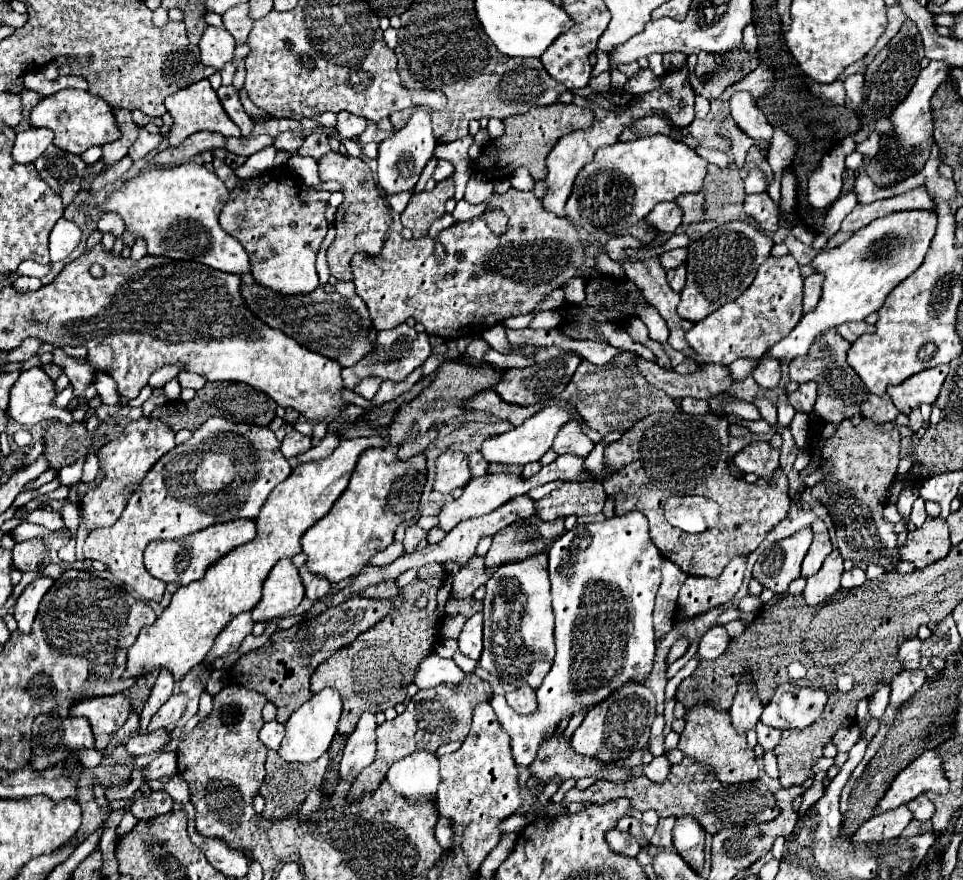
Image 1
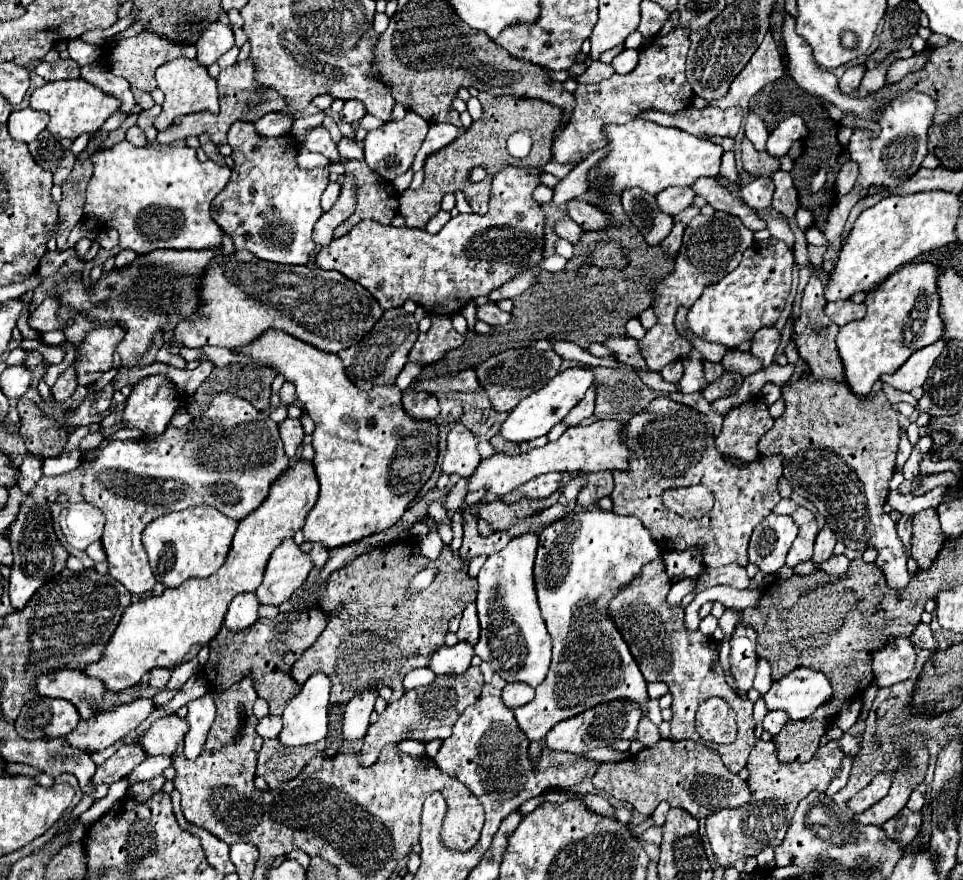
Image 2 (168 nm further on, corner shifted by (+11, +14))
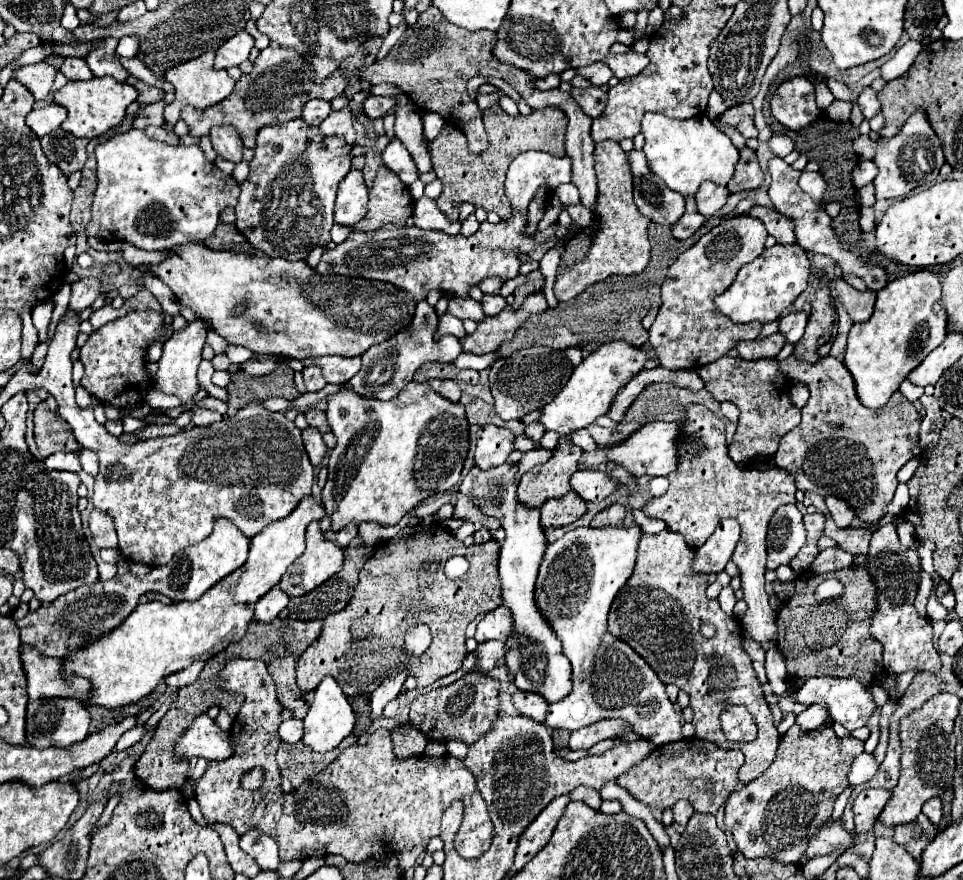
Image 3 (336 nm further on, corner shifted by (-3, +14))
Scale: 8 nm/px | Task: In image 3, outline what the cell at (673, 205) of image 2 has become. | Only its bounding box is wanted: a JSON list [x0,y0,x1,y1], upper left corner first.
[694,182,728,216]

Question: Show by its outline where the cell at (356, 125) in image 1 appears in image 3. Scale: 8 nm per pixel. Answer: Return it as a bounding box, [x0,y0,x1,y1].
[364,96,394,120]

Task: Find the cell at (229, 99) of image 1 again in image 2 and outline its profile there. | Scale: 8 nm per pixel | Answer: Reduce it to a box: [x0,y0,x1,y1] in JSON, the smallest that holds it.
[210,122,330,264]

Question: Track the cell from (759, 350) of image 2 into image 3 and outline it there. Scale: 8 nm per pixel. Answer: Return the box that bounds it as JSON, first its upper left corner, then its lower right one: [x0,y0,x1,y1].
[778,312,808,344]

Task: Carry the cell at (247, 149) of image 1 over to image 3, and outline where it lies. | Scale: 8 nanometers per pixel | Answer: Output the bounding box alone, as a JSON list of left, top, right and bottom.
[300,100,330,126]

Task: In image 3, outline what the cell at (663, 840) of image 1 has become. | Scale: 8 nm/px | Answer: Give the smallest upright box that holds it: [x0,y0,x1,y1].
[672,800,694,826]

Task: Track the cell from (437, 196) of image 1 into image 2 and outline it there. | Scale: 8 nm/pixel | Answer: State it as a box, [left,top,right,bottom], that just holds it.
[400,92,562,228]

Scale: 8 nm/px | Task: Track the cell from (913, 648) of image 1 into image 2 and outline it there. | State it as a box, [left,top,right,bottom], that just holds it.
[912,624,938,652]

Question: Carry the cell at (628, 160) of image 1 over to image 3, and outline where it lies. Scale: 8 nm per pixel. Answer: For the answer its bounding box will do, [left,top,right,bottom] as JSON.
[642,112,740,196]

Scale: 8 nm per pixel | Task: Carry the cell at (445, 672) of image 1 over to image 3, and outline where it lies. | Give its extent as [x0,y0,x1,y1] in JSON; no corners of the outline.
[472,640,504,674]

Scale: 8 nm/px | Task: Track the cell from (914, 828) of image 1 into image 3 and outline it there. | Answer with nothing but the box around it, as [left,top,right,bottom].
[892,814,938,862]

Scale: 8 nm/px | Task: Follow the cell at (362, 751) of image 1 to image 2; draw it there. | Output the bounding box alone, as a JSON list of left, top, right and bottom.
[344,690,378,740]

